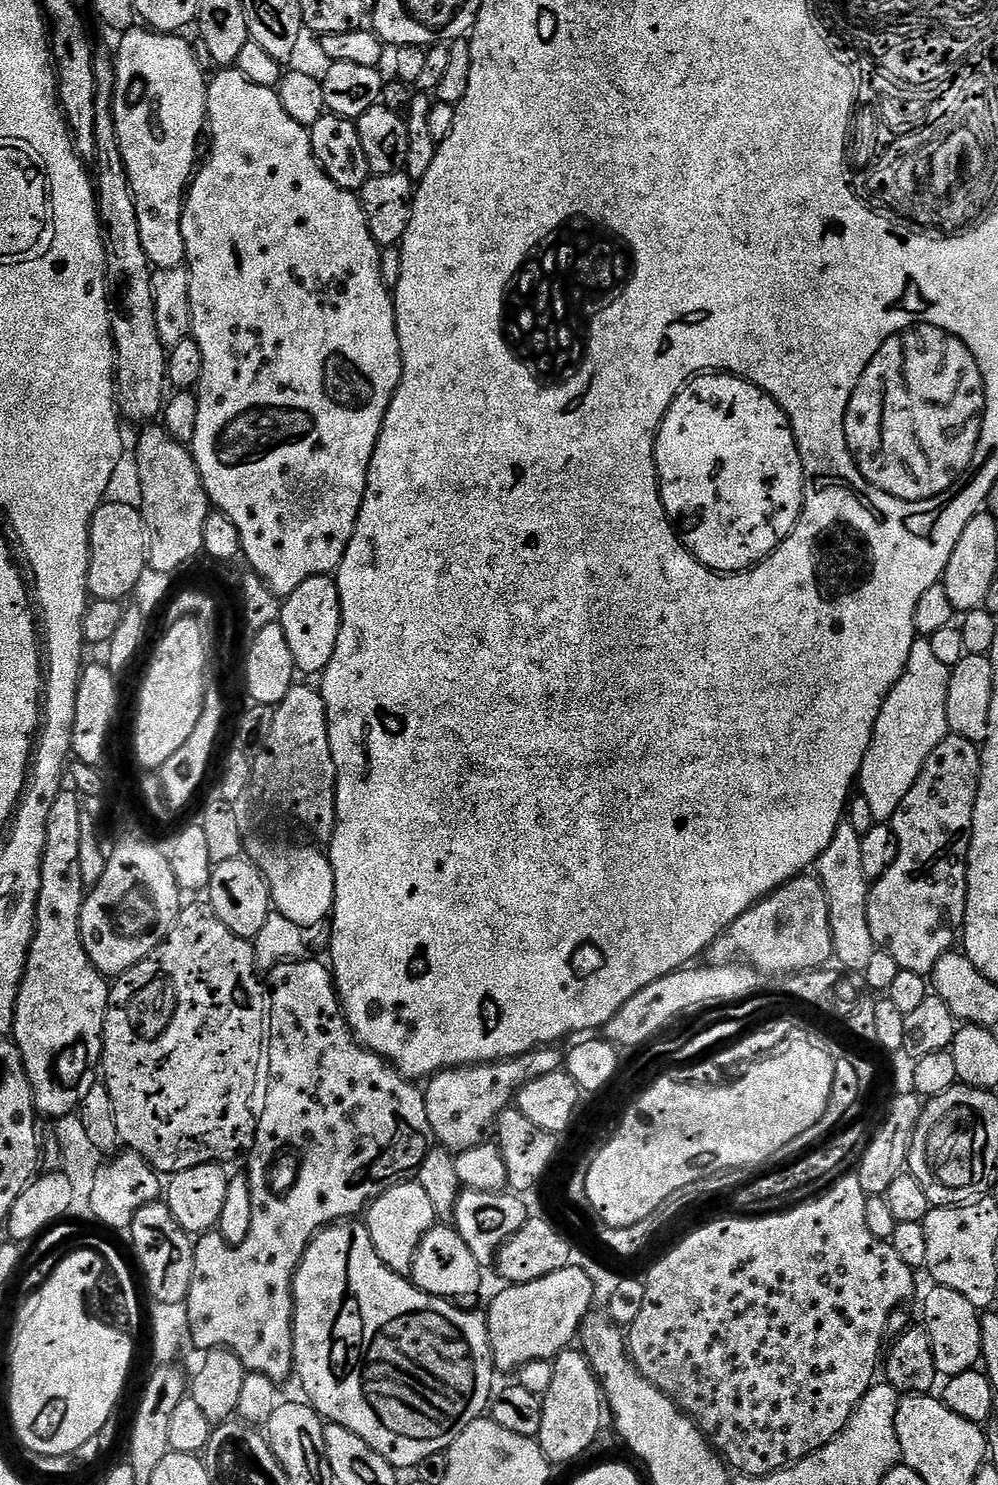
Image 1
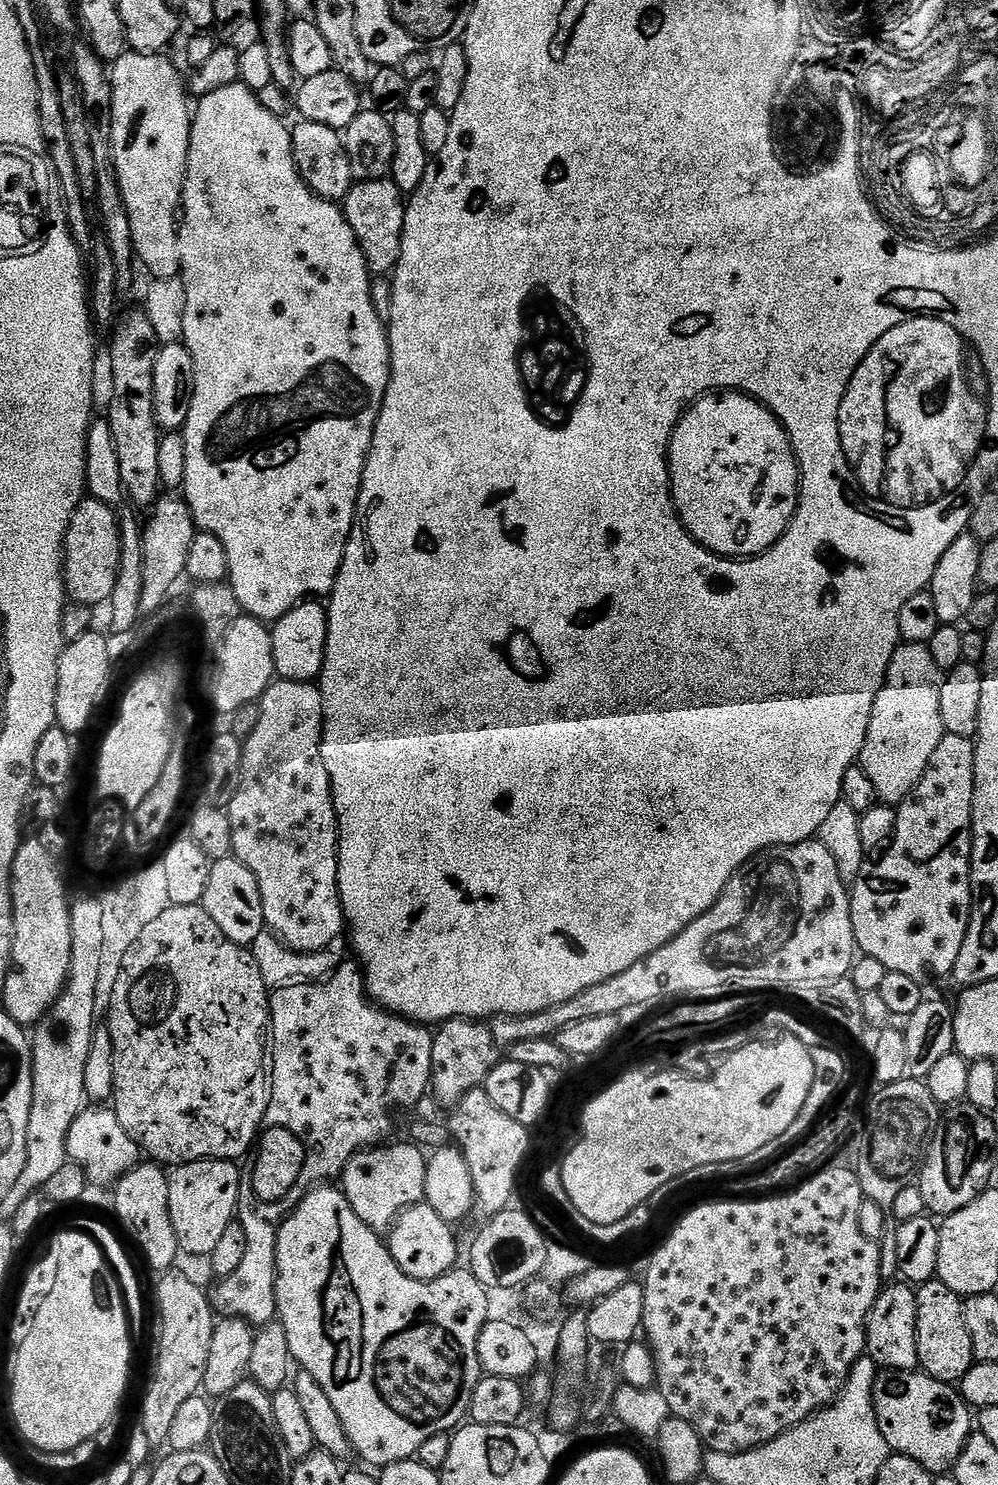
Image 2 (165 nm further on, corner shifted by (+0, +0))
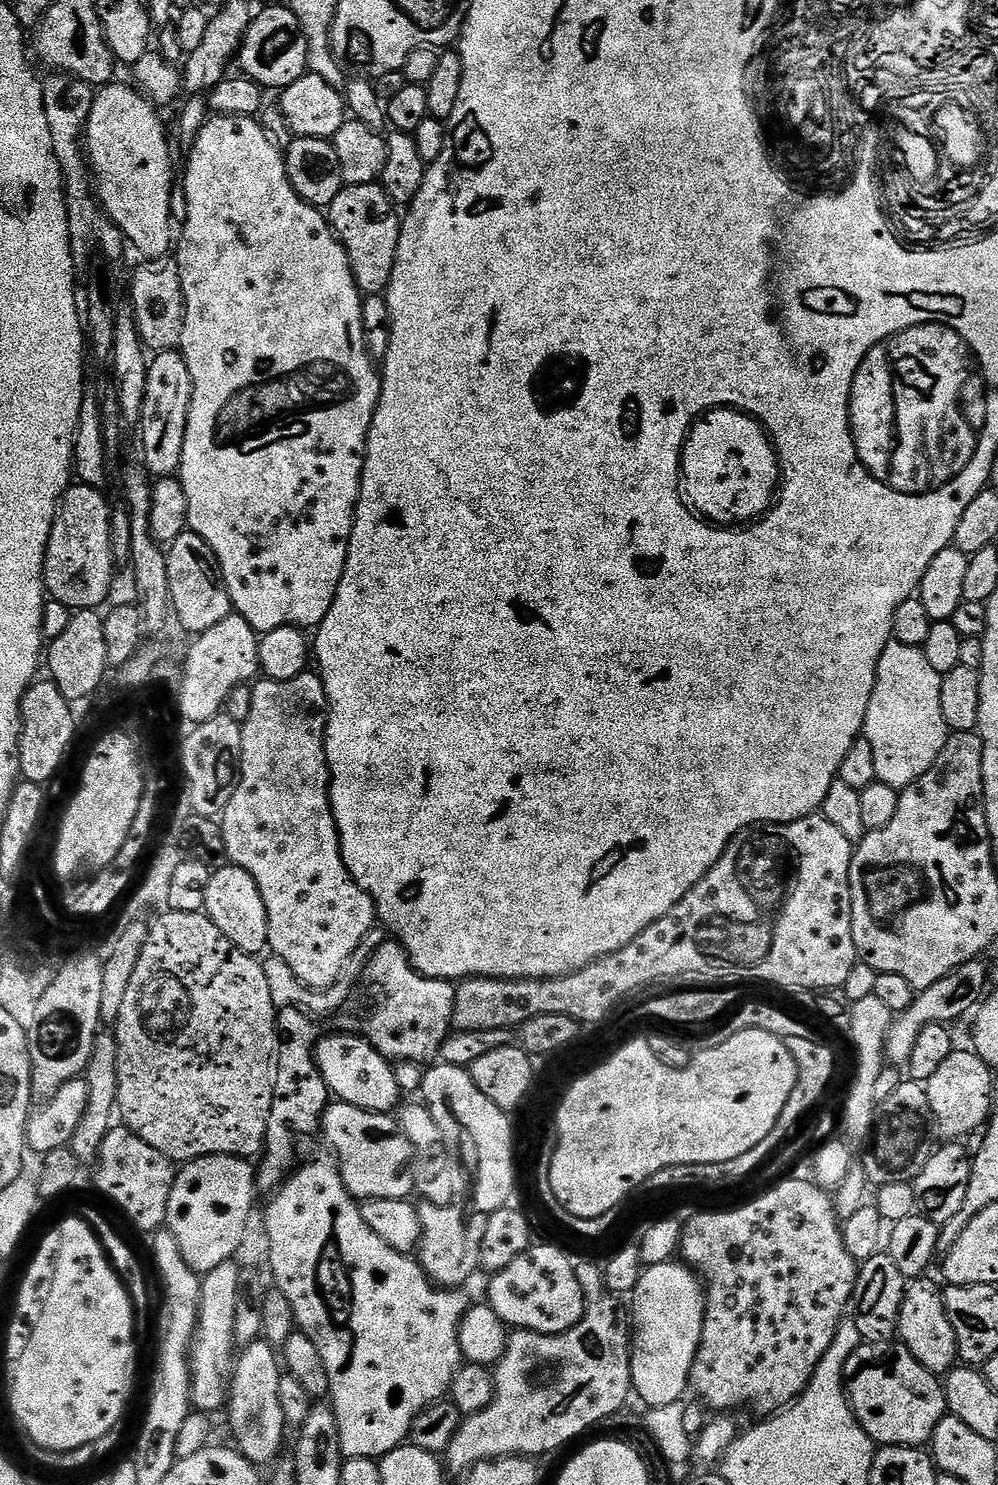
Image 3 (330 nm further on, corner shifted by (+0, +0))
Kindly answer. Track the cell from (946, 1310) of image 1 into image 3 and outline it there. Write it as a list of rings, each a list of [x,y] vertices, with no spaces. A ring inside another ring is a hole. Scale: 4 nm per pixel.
[[[912,1278],[907,1281],[904,1290],[904,1301],[900,1311],[898,1325],[899,1343],[905,1344],[926,1366],[926,1370],[937,1374],[947,1374],[957,1367],[960,1351],[958,1350],[958,1338],[954,1334],[954,1326],[950,1326],[950,1318],[946,1314],[944,1305],[944,1293],[941,1285],[936,1285],[929,1278]]]

